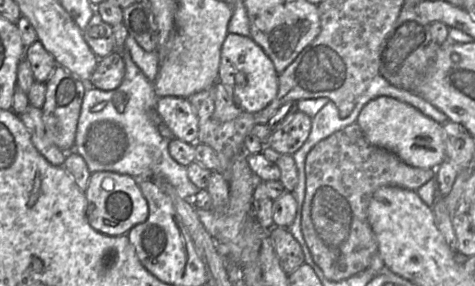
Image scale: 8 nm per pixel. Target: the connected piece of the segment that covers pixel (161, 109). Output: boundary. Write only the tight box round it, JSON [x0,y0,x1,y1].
[156,97,198,144]

